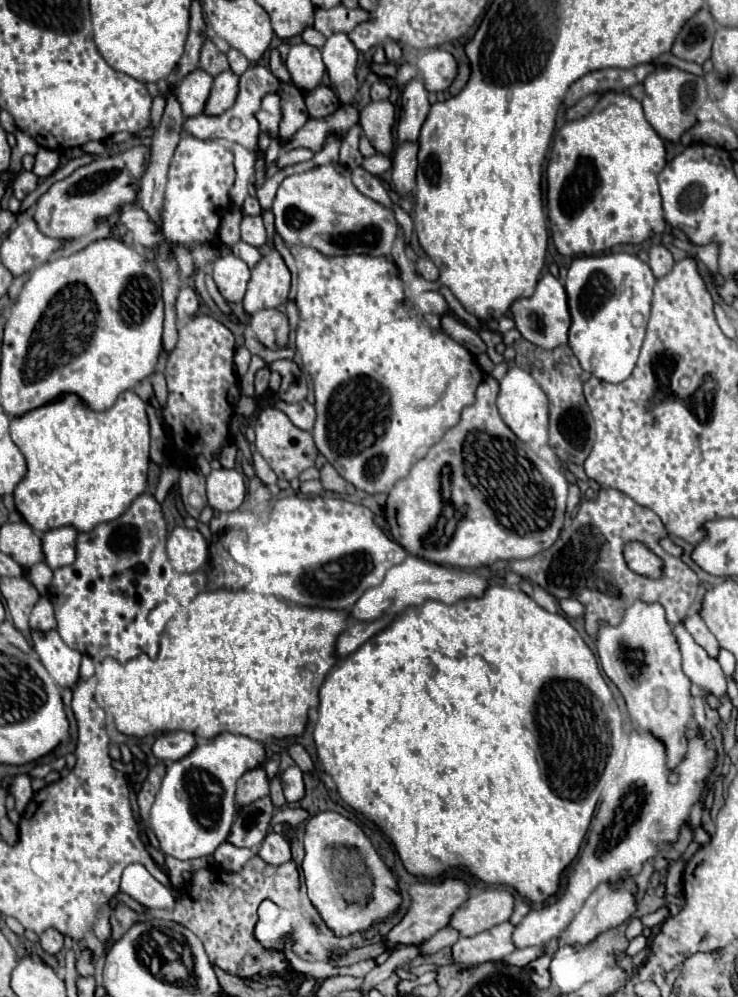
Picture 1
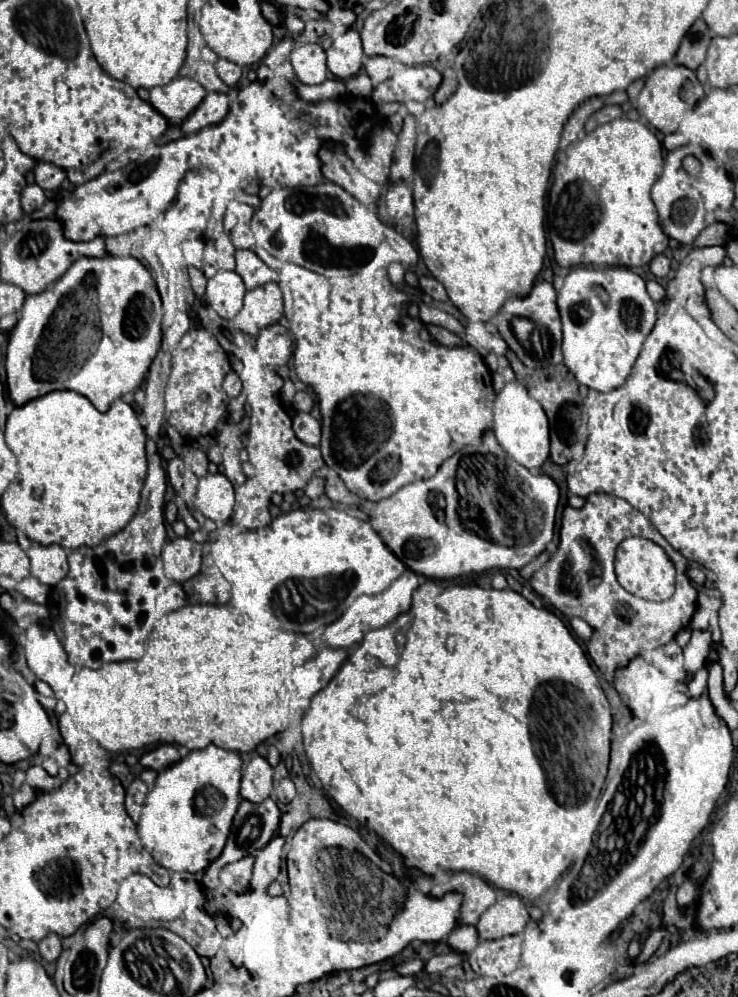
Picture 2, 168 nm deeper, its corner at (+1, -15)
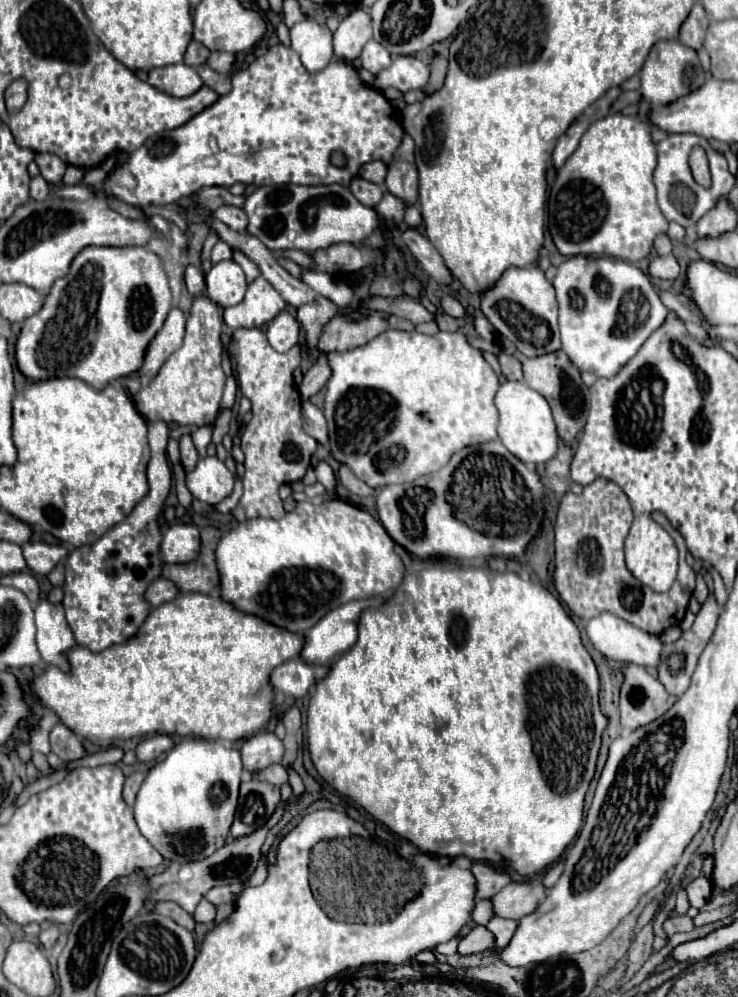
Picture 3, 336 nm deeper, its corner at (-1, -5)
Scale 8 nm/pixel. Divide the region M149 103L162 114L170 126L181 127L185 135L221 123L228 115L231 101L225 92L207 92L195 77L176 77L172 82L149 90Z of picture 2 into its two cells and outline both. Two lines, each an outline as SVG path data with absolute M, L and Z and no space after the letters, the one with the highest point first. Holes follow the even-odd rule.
M176 77L172 82L149 90L149 103L170 126L181 124L202 104L207 90L195 77Z
M207 92L202 104L181 124L181 129L185 135L196 134L202 128L221 123L228 115L230 104L225 92Z

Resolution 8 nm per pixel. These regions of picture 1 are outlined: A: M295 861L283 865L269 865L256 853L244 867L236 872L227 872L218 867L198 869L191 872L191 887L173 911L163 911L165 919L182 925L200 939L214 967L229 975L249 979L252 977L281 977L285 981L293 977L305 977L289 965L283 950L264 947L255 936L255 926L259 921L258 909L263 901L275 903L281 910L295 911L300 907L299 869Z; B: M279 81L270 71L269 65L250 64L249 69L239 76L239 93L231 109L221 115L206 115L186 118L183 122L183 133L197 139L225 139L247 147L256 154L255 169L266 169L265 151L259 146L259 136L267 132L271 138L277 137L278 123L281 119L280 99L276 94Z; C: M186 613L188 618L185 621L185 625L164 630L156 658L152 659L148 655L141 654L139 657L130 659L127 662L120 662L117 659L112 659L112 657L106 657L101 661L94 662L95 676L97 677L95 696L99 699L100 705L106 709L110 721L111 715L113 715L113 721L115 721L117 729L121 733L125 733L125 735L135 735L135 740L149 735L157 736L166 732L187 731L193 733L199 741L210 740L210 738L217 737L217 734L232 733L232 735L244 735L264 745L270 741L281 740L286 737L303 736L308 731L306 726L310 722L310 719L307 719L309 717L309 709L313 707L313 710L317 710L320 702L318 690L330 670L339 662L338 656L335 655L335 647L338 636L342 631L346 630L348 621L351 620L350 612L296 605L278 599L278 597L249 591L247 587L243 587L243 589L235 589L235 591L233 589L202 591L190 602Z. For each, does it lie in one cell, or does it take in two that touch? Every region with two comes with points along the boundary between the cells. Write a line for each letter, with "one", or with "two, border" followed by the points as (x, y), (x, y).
A: one
B: two, border (275, 93), (267, 94), (257, 109), (255, 116), (262, 132)
C: one

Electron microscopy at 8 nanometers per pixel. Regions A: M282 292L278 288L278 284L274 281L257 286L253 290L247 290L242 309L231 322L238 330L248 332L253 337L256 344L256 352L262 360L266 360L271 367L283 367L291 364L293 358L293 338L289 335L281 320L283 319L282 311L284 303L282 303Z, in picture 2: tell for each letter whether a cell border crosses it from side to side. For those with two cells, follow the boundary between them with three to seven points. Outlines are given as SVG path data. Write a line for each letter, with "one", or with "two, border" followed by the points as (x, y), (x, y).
A: two, border (280, 322), (271, 323), (252, 336)

